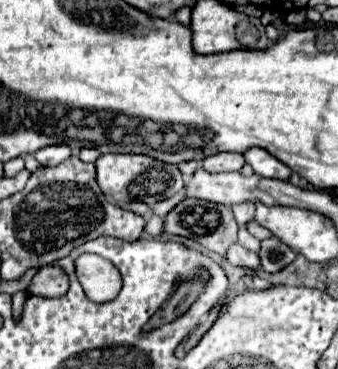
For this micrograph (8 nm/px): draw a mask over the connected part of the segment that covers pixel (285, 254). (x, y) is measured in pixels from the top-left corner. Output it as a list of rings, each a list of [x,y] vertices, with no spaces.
[[[269,238],[269,240],[261,242],[259,258],[261,258],[263,270],[269,274],[275,274],[275,272],[287,268],[297,258],[297,254],[289,246],[285,246],[279,238]]]

